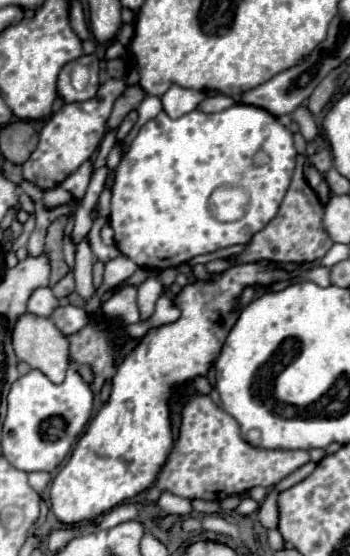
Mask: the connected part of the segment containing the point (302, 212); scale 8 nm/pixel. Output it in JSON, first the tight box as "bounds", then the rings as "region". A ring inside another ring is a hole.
{"bounds":[215,155,331,271],"region":[[[297,155],[297,165],[293,173],[293,181],[289,185],[289,191],[281,203],[279,213],[269,221],[269,225],[259,231],[241,253],[237,253],[233,259],[215,259],[217,263],[225,263],[225,271],[237,263],[261,263],[261,261],[271,261],[271,263],[311,263],[317,259],[323,259],[327,251],[331,249],[331,239],[323,231],[321,217],[323,217],[323,205],[317,197],[317,193],[311,189],[303,175],[307,157]]]}

